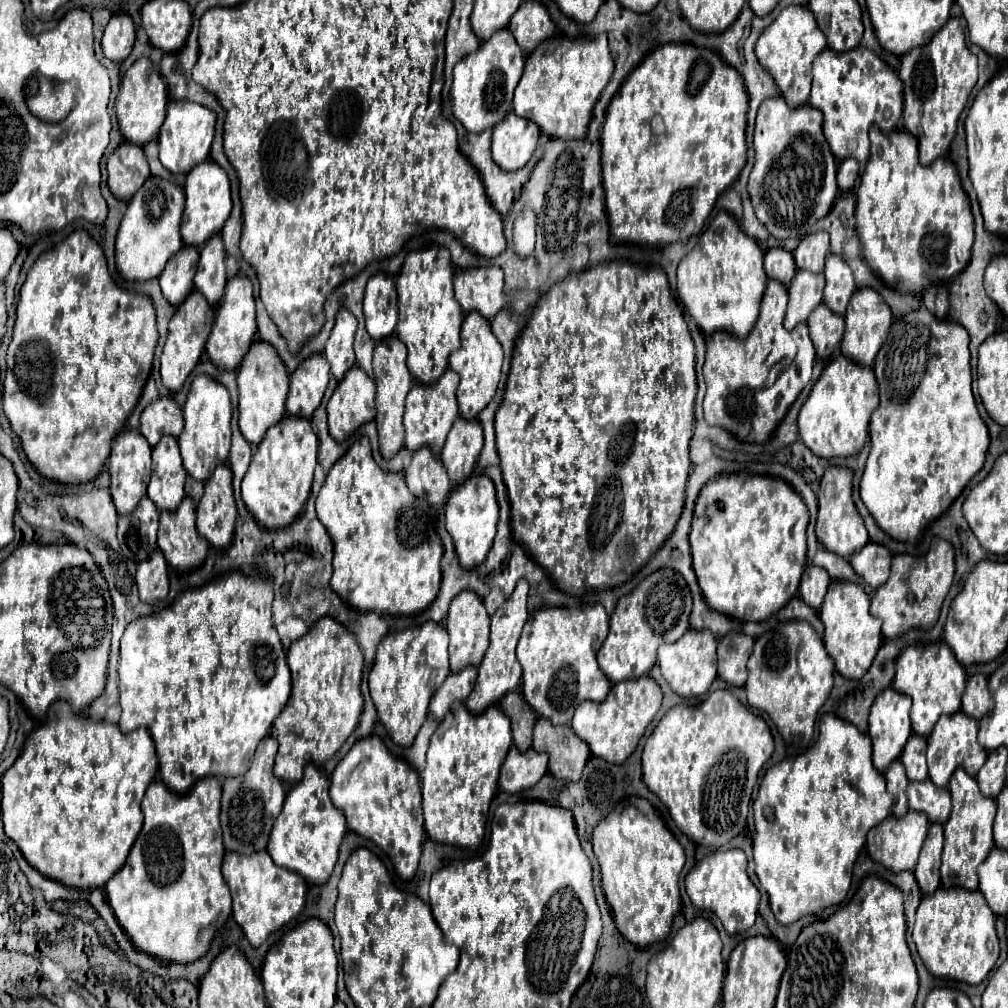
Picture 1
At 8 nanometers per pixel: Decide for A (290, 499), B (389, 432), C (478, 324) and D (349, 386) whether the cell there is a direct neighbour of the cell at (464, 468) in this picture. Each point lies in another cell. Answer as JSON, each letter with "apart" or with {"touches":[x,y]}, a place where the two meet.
{"A":"apart","B":"apart","C":{"touches":[467,419]},"D":"apart"}

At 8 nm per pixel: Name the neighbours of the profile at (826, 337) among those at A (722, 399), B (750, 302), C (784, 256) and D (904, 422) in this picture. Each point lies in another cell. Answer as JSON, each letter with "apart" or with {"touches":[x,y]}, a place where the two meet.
{"A":{"touches":[811,340]},"B":"apart","C":"apart","D":"apart"}

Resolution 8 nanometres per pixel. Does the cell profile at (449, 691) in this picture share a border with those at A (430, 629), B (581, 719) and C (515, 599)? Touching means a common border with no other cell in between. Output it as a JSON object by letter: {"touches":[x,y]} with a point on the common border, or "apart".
{"A":{"touches":[435,692]},"B":"apart","C":{"touches":[474,683]}}

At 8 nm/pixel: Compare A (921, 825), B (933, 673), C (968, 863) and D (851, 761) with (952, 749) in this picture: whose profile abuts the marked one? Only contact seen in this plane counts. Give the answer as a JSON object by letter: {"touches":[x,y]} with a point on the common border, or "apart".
{"A":"apart","B":{"touches":[939,717]},"C":{"touches":[964,770]},"D":"apart"}

